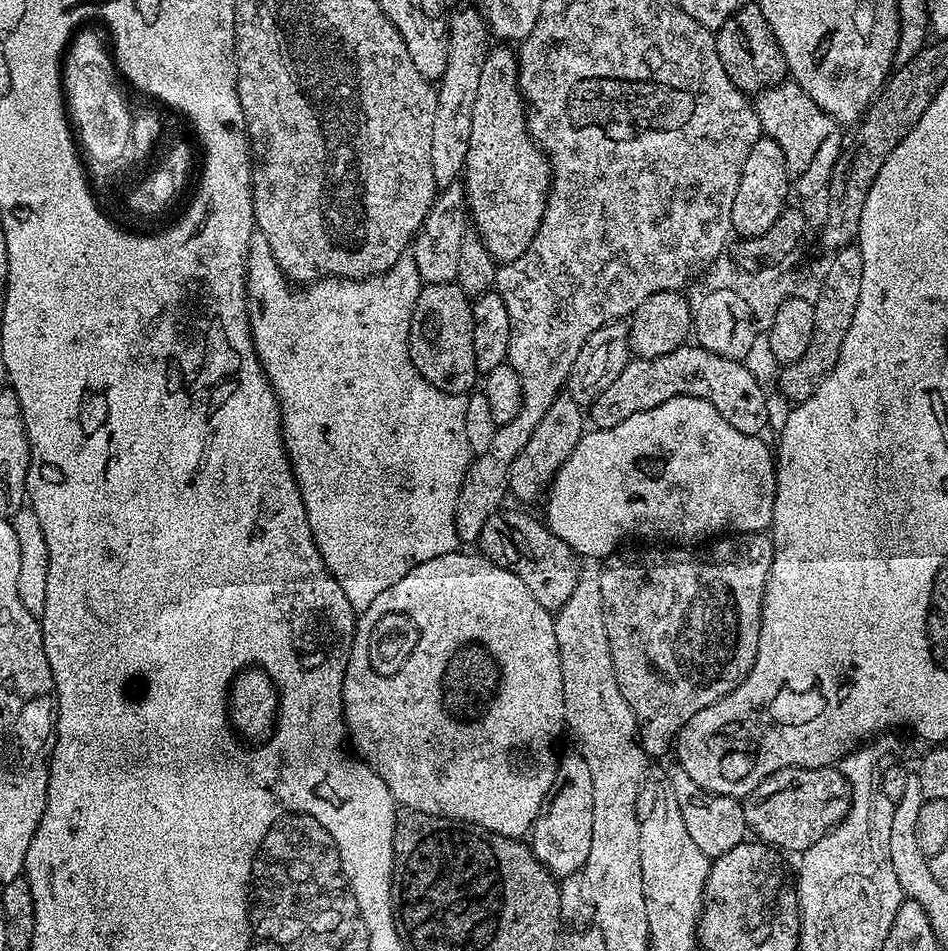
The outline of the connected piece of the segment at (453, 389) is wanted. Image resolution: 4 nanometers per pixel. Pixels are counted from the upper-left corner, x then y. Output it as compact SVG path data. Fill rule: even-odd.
M454 282L424 284L421 287L410 322L408 349L412 365L418 370L418 374L438 390L459 396L471 393L477 387L478 373L474 362L472 337L472 300Z

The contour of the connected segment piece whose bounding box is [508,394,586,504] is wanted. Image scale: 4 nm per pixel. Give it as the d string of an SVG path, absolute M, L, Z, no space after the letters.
M567 394L556 397L556 401L543 415L542 422L538 422L534 434L530 434L530 442L522 446L522 454L518 454L518 458L514 458L514 466L510 466L508 491L513 497L516 495L522 503L528 504L547 493L556 472L564 465L566 458L570 458L574 446L578 446L584 435L584 420L586 424L586 412L581 404L574 402Z

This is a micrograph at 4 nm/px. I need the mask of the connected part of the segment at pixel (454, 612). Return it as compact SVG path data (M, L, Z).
M457 550L450 554L442 554L438 558L430 558L430 562L422 562L418 566L414 566L414 570L410 570L410 574L406 574L406 578L398 578L398 582L394 582L394 586L390 586L390 590L382 590L382 594L378 594L378 598L374 598L374 602L370 602L370 606L366 606L366 610L359 613L356 617L356 632L352 636L350 645L356 651L356 660L360 660L360 664L364 664L364 660L368 660L368 656L364 656L364 652L368 652L368 624L372 624L372 620L376 620L376 616L380 616L380 612L384 612L384 608L412 608L412 616L416 616L416 620L420 620L420 632L424 632L424 636L420 636L420 648L416 648L416 656L412 656L412 660L408 660L408 672L412 672L412 676L416 676L416 680L424 680L424 684L416 684L416 696L408 696L408 700L396 700L396 696L384 696L384 680L376 680L376 676L372 676L372 672L364 672L364 668L360 668L360 664L356 664L356 668L344 669L344 685L340 691L340 699L344 702L344 710L342 719L346 725L346 736L350 741L351 747L354 749L355 755L364 763L373 768L382 778L382 782L386 782L389 794L401 809L409 812L421 812L422 814L430 814L431 816L441 816L447 820L454 820L469 826L484 828L488 832L494 834L502 834L503 836L511 836L520 838L531 829L532 824L536 820L536 816L540 813L540 808L548 798L548 791L552 788L554 774L556 773L556 765L558 763L558 751L556 752L556 739L560 736L560 731L565 731L564 722L564 691L562 690L562 668L560 659L558 658L558 642L554 638L554 616L549 609L542 606L542 602L538 602L538 598L534 598L534 594L530 594L530 590L526 586L526 582L522 582L522 578L518 578L518 574L514 574L510 570L506 570L502 566L498 566L494 562L490 562L482 554L471 556L470 553L464 552L468 550Z

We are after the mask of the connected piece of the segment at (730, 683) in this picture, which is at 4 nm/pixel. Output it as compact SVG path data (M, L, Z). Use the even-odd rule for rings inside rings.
M738 532L724 534L703 546L676 546L665 552L636 552L631 556L625 550L617 551L603 561L604 569L598 572L600 581L600 597L604 607L604 625L606 638L610 642L610 658L614 662L614 674L618 678L618 690L622 690L622 698L630 706L636 719L636 730L640 748L649 758L664 756L673 751L674 741L680 731L698 714L698 710L706 710L714 702L718 702L727 692L734 690L744 679L744 675L752 668L758 652L758 630L760 629L760 607L764 597L766 578L772 565L772 537L764 532Z

